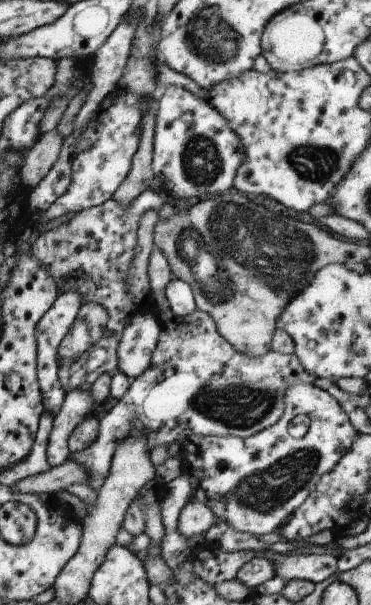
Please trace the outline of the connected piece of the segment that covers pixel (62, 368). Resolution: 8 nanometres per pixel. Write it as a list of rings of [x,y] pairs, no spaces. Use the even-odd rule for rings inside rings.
[[[146,189],[142,191],[128,206],[120,206],[119,203],[108,199],[102,204],[75,212],[67,222],[58,224],[31,244],[32,254],[41,262],[44,268],[52,275],[57,286],[57,294],[65,290],[75,290],[81,294],[83,302],[99,304],[107,314],[106,324],[102,338],[92,344],[91,350],[104,350],[104,362],[92,372],[86,372],[86,360],[89,351],[84,351],[77,359],[58,360],[58,380],[60,388],[65,392],[78,389],[88,391],[92,382],[106,372],[112,376],[117,372],[116,347],[126,321],[132,313],[124,313],[124,300],[120,304],[120,298],[127,294],[124,280],[128,272],[128,266],[132,259],[132,250],[136,246],[136,229],[138,220],[143,212],[161,207],[162,198],[154,191]],[[120,285],[120,290],[114,287]]]

